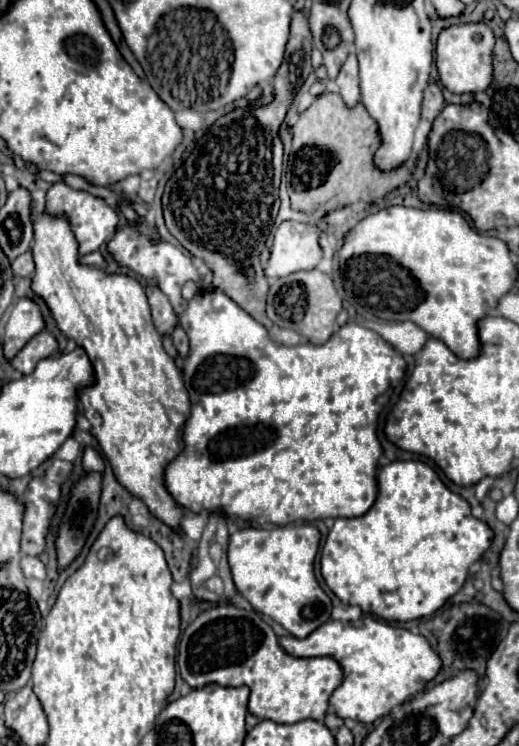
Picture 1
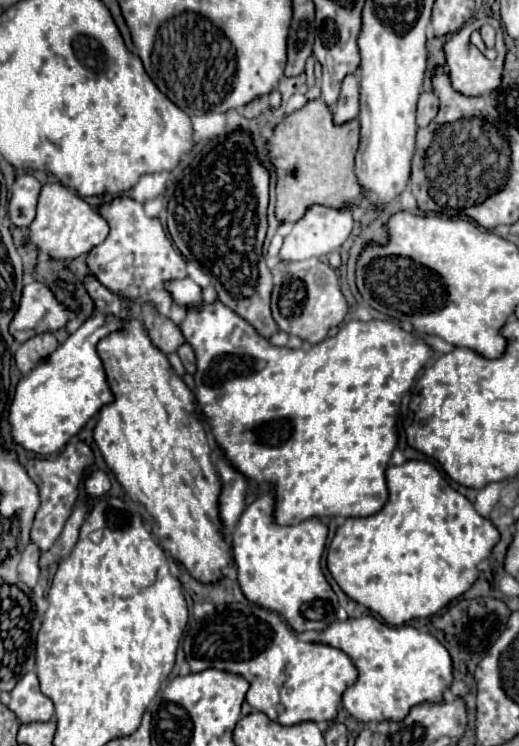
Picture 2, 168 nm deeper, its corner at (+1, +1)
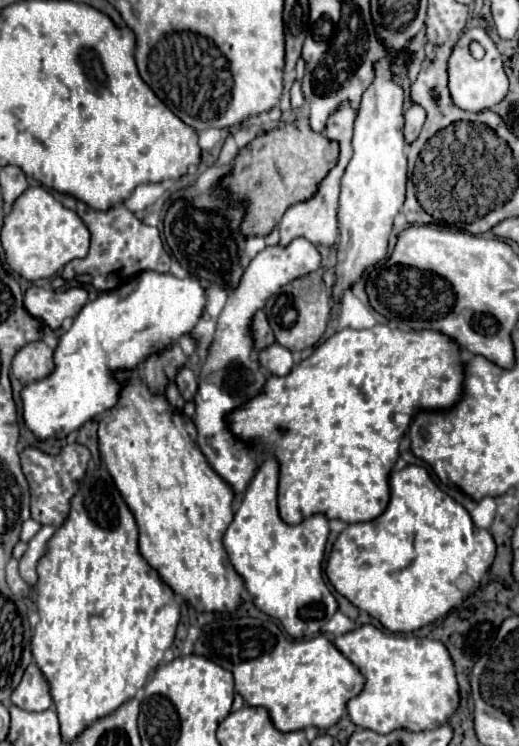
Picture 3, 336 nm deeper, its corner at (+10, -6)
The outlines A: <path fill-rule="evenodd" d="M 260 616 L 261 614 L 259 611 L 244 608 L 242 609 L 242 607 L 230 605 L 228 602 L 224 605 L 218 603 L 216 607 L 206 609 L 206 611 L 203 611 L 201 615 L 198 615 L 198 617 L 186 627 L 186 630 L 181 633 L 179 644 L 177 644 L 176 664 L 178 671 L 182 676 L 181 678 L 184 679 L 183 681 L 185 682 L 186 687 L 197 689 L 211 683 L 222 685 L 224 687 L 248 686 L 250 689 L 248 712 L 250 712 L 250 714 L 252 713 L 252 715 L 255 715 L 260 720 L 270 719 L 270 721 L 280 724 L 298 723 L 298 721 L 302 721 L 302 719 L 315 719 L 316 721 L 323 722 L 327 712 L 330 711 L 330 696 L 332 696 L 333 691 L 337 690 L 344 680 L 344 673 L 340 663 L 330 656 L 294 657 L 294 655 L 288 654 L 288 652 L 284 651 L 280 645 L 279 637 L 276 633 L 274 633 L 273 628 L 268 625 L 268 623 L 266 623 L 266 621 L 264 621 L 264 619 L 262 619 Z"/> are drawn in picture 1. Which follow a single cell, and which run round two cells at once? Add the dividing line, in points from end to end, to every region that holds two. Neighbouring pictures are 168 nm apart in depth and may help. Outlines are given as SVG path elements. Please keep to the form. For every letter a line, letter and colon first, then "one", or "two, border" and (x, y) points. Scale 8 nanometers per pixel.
A: one

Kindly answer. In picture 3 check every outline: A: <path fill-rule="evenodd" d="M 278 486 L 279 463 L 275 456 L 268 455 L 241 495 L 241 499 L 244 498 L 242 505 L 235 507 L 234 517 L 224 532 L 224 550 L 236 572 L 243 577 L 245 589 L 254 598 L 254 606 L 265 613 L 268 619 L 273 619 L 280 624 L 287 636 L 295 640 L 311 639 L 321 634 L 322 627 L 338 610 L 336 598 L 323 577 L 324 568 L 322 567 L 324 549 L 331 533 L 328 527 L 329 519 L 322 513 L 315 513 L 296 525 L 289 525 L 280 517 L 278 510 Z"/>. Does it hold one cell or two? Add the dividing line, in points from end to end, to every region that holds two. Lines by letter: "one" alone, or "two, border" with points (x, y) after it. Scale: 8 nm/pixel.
A: one

